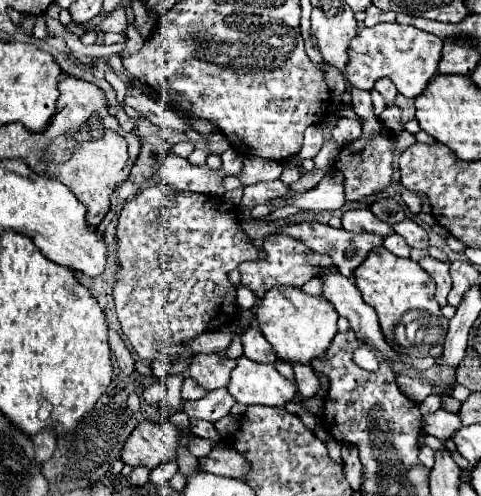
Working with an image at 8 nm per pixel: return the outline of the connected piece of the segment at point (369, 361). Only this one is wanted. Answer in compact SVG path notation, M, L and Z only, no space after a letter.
M358 348L356 354L354 354L354 360L360 368L367 371L376 371L378 369L378 360L374 356L374 352L368 348Z

